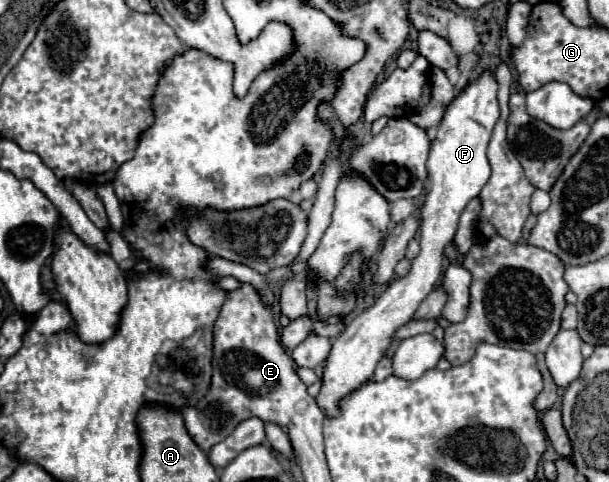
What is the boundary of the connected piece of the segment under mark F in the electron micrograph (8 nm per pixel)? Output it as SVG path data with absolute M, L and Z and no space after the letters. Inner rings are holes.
M485 70L479 80L469 84L449 106L437 128L437 138L431 144L427 170L429 170L429 192L421 208L421 252L413 260L413 268L407 276L389 284L389 288L375 300L373 306L365 308L353 318L341 336L331 342L331 352L323 370L321 392L315 398L325 416L339 416L339 404L345 396L361 388L373 378L377 362L385 356L391 346L391 336L413 320L419 304L439 284L443 266L443 248L453 240L459 224L459 216L469 200L473 200L491 176L491 164L487 160L487 144L495 122L499 120L497 104L497 78L493 70Z

